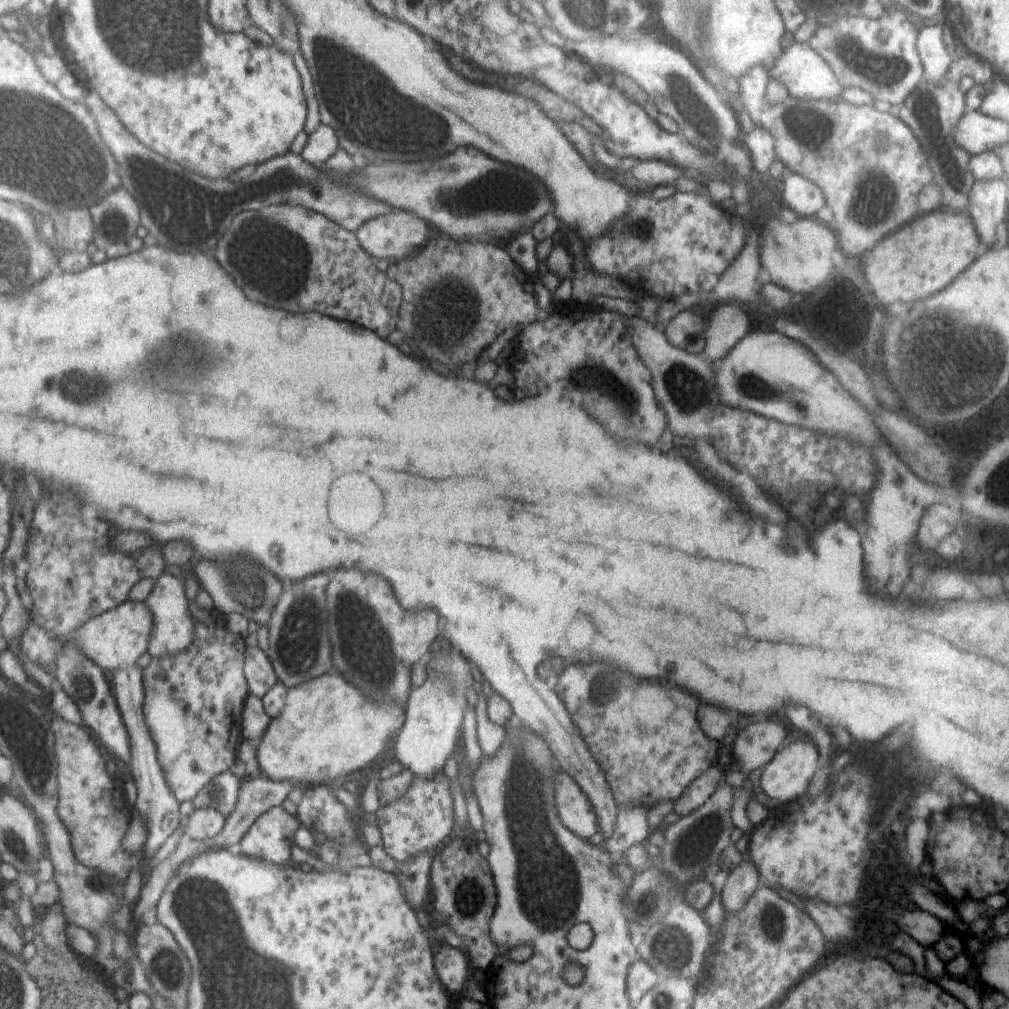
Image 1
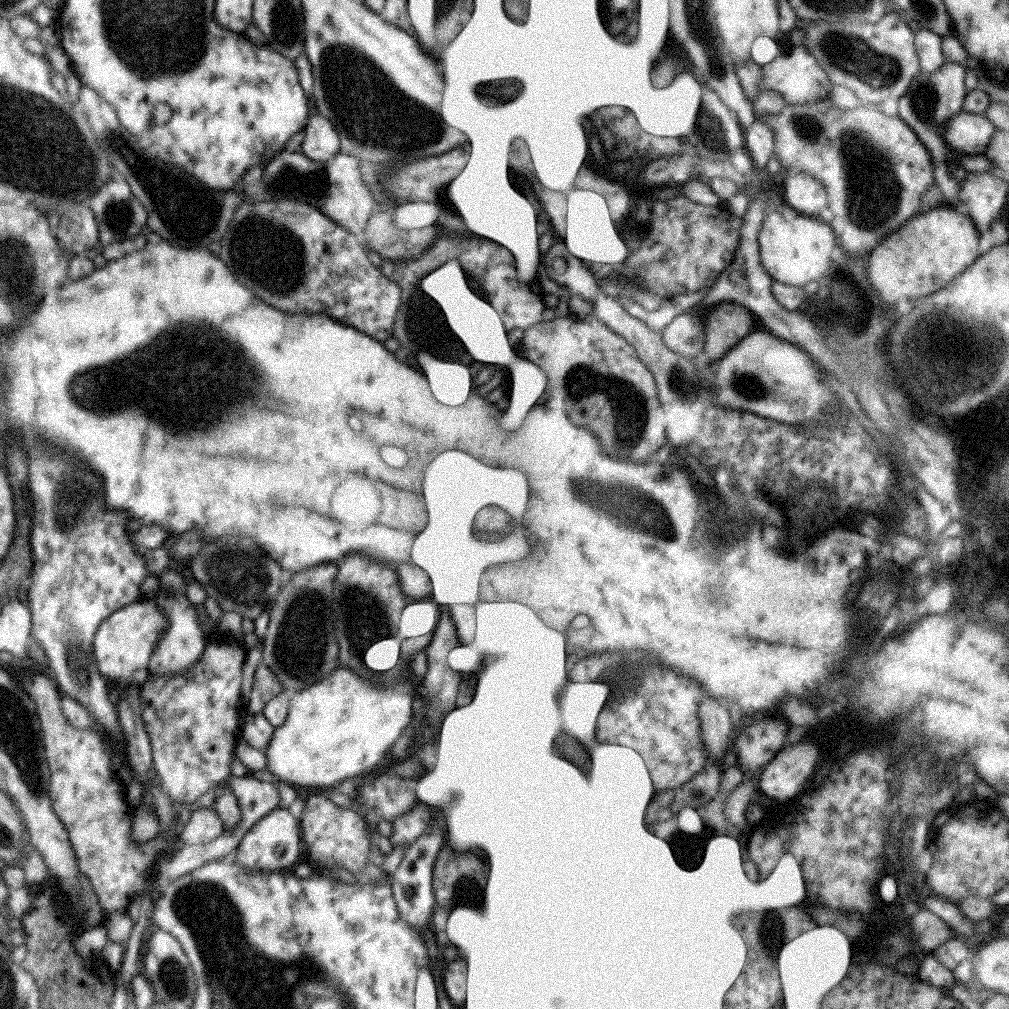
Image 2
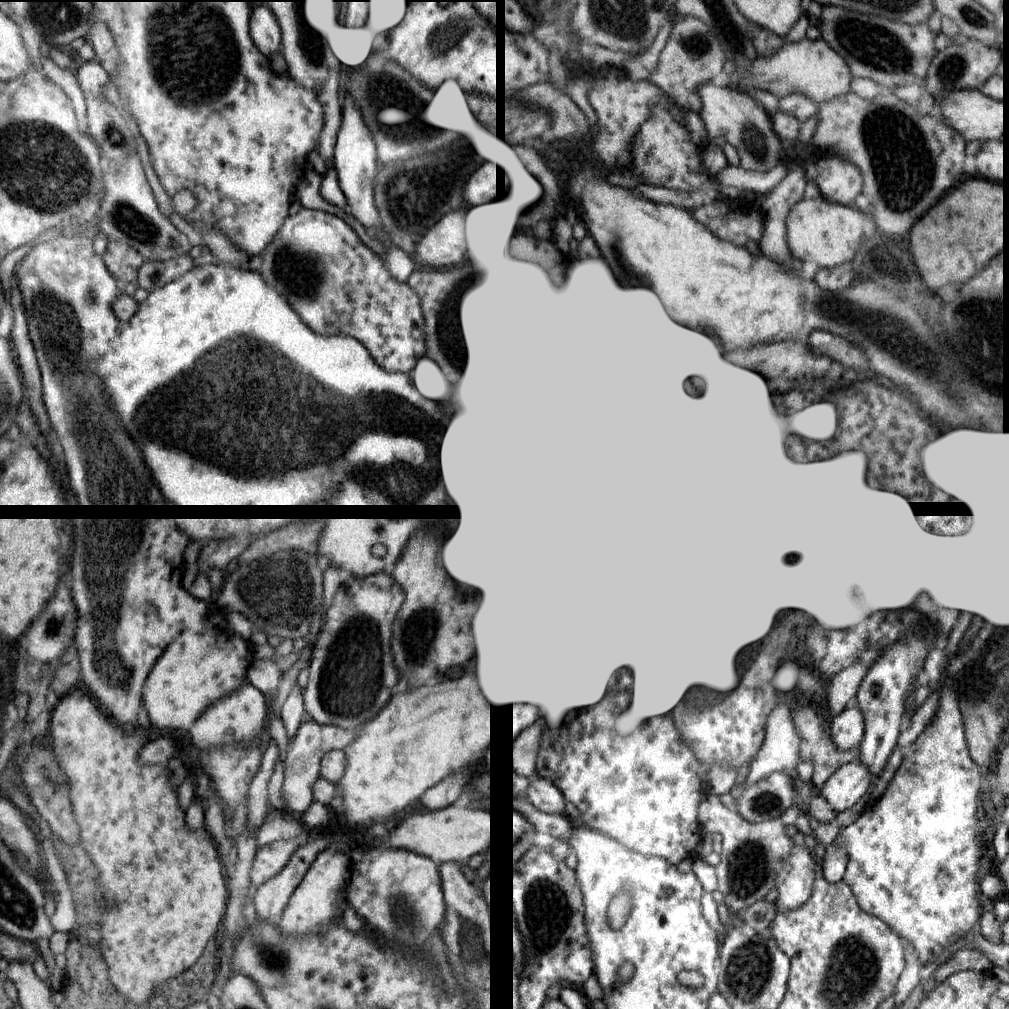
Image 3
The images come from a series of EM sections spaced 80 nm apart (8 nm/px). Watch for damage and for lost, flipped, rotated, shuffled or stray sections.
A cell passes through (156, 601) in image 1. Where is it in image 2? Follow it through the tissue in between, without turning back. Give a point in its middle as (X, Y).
(178, 649)

